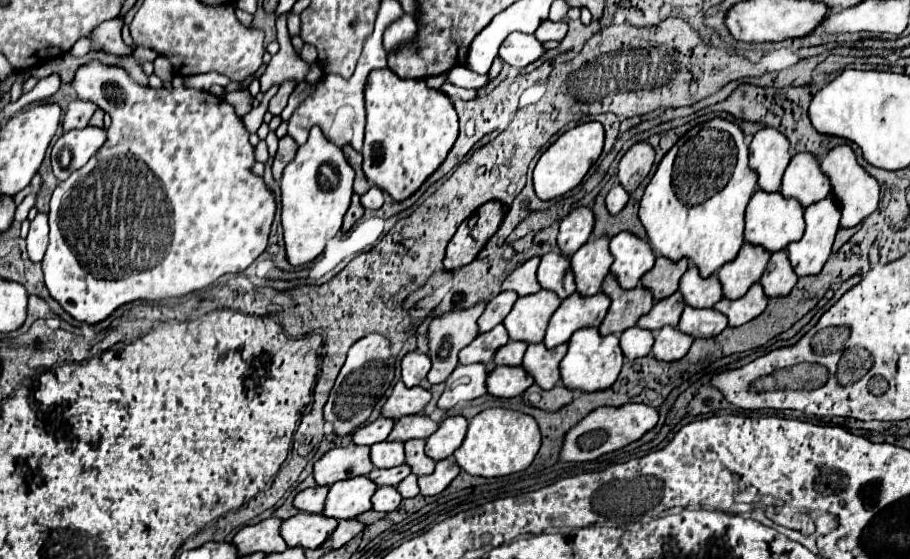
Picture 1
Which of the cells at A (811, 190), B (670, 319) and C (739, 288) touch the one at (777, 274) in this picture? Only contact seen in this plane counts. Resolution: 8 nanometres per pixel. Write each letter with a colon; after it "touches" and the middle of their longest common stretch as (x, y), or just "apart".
A: apart
B: apart
C: touches (764, 268)

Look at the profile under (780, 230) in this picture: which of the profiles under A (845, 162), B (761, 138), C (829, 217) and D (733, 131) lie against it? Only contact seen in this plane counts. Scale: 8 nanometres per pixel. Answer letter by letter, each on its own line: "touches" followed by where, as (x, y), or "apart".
A: apart
B: touches (767, 191)
C: touches (803, 231)
D: touches (744, 214)

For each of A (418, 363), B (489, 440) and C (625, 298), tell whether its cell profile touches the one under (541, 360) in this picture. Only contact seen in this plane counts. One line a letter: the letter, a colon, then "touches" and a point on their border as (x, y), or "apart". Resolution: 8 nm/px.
A: apart
B: apart
C: apart

